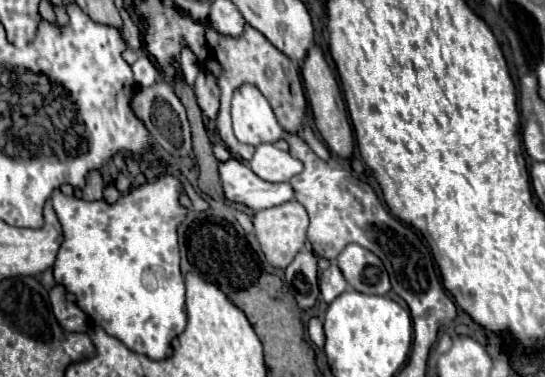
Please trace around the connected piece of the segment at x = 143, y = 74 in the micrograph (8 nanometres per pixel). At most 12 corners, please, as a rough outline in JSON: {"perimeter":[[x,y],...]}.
{"perimeter":[[146,53],[132,63],[134,83],[148,87],[158,79],[158,67]]}

